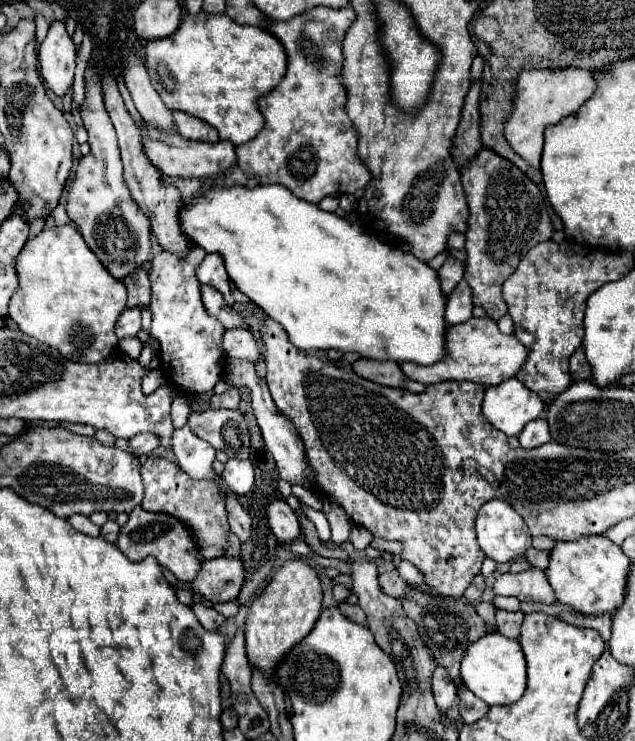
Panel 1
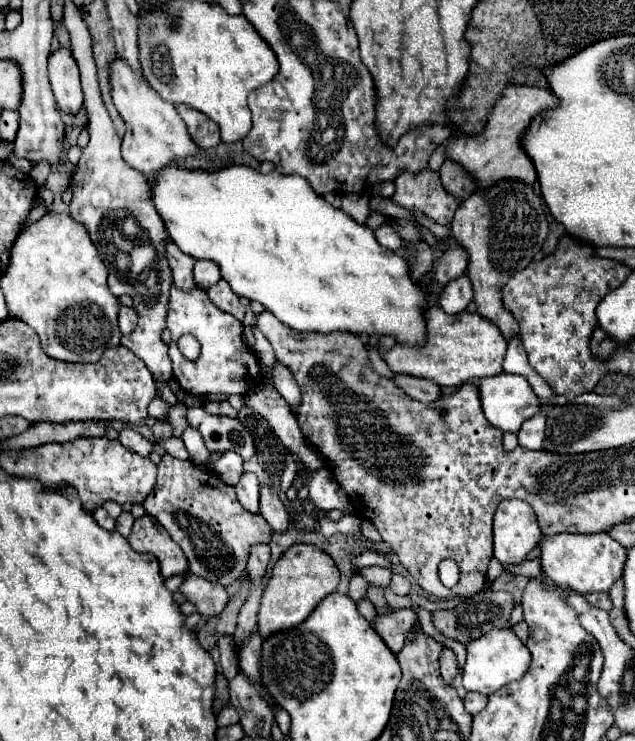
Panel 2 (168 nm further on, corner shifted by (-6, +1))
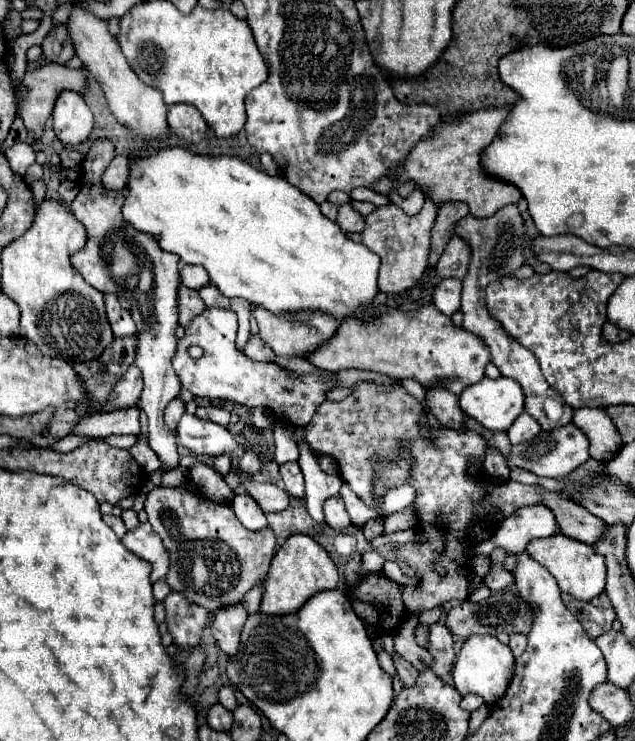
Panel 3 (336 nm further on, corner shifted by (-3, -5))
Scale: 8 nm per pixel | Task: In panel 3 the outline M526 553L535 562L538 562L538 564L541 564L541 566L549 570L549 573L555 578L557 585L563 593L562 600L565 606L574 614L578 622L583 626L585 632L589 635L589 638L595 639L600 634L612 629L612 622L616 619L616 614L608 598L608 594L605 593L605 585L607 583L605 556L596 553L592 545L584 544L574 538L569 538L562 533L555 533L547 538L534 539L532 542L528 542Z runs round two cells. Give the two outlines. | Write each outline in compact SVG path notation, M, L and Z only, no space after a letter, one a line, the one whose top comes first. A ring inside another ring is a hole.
M562 533L528 542L526 553L549 570L564 595L576 600L593 601L593 598L605 591L607 583L606 558L596 553L592 545L569 538Z
M605 591L593 598L593 601L576 600L564 594L562 600L583 626L589 638L595 639L612 629L612 622L616 619L616 614Z

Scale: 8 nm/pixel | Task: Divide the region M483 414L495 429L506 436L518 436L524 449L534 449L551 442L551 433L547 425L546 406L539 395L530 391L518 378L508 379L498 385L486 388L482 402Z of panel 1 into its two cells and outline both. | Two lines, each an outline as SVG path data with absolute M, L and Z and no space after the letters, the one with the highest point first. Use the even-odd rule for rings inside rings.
M518 378L486 388L483 414L495 429L506 436L518 436L525 425L544 417L546 406L539 395L530 391Z
M541 417L528 422L520 435L518 435L520 445L524 449L534 449L551 442L551 433L547 425L547 418Z

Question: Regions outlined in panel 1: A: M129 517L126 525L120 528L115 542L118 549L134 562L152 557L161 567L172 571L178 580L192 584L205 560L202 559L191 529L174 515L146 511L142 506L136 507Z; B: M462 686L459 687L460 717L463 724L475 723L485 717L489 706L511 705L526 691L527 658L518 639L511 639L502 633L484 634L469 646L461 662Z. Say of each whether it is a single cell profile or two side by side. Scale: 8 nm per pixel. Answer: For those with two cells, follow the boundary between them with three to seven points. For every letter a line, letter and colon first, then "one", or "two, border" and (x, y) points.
A: one
B: two, border (462, 685), (465, 685), (489, 705)

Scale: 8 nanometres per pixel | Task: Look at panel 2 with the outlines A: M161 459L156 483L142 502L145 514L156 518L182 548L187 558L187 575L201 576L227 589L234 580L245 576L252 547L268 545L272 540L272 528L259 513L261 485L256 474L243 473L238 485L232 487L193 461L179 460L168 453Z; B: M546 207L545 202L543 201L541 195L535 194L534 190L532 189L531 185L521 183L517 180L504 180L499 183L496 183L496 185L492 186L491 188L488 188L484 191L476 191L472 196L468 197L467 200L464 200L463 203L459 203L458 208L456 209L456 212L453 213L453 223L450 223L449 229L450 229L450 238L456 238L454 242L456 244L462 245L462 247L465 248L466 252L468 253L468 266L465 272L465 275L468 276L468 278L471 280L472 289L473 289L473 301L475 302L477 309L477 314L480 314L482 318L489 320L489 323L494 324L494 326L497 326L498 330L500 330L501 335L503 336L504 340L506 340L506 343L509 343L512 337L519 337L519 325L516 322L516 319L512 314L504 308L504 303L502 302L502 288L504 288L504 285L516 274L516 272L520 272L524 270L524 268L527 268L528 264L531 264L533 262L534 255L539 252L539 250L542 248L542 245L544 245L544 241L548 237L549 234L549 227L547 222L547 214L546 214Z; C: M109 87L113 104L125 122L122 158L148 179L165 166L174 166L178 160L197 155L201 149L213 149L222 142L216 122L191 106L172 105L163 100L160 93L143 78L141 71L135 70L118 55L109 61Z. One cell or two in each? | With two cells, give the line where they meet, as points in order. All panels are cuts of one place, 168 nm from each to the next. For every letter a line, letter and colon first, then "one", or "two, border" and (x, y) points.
A: two, border (235, 487), (236, 498), (240, 506), (245, 511), (258, 513)
B: one
C: two, border (175, 105), (175, 110), (184, 123), (189, 137), (201, 148)

